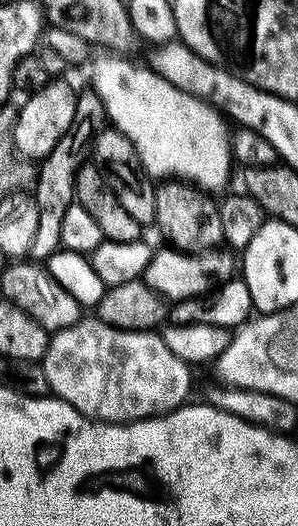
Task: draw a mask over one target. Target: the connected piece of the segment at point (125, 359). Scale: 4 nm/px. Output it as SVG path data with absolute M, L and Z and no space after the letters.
M93 316L75 323L71 328L56 331L50 337L43 365L50 391L94 422L124 424L140 422L142 418L159 418L186 405L188 398L185 397L193 386L193 378L189 375L190 363L179 360L179 356L175 356L175 352L163 344L160 333L111 328Z

